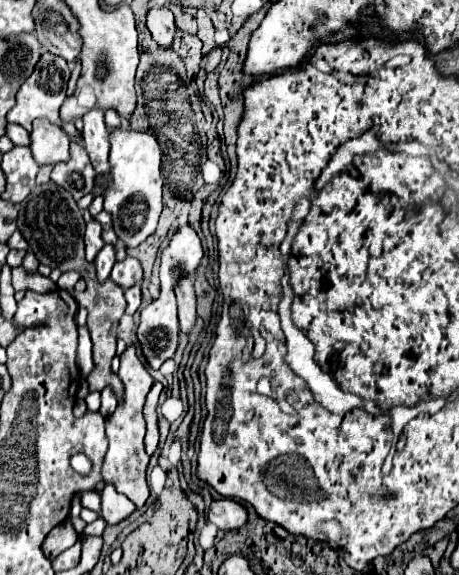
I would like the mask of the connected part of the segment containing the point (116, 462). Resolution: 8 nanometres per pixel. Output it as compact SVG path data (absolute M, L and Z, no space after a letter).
M129 346L123 354L121 354L121 366L117 376L123 382L123 404L109 416L105 418L105 428L107 428L107 440L109 440L109 448L107 454L103 458L103 468L101 468L101 476L105 484L113 484L117 492L125 494L135 508L141 508L147 498L149 498L149 486L145 480L145 470L149 464L149 456L143 448L143 436L145 436L145 420L143 420L143 404L145 404L145 396L153 386L153 378L149 376L143 360L137 356L135 346Z

